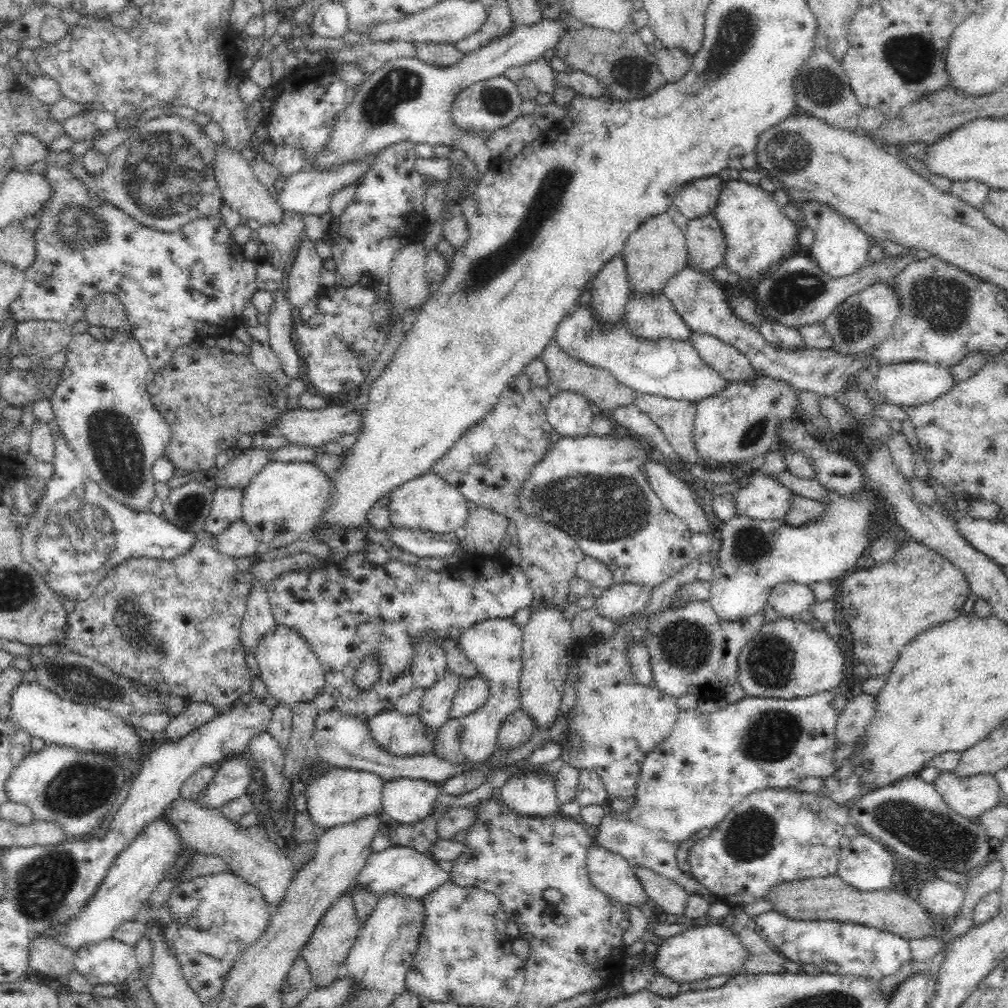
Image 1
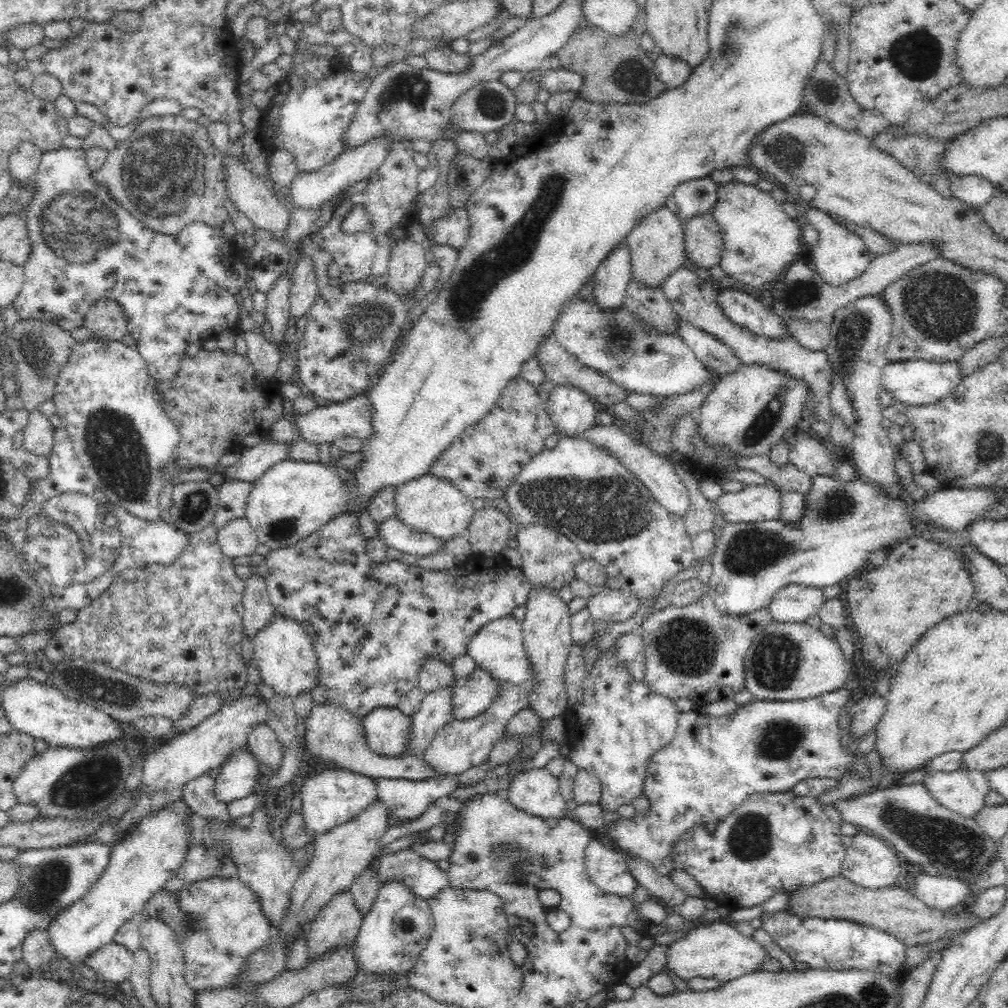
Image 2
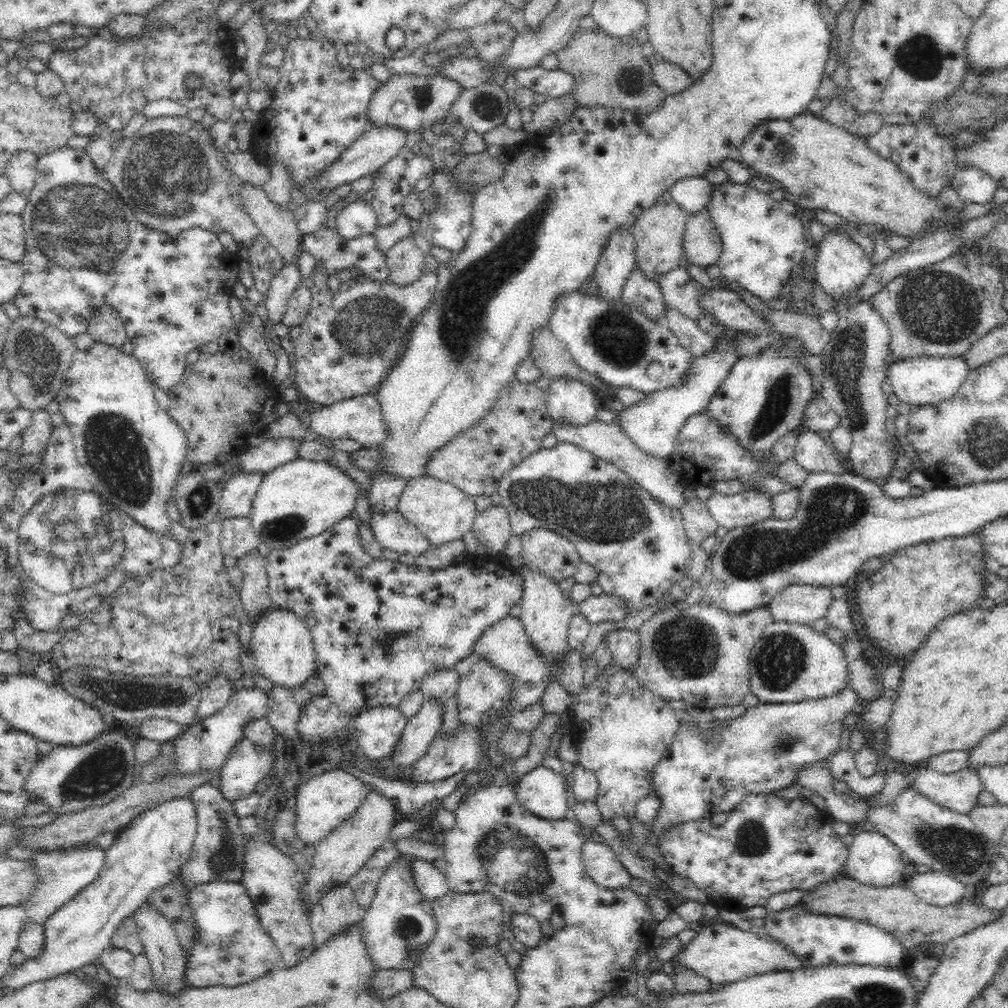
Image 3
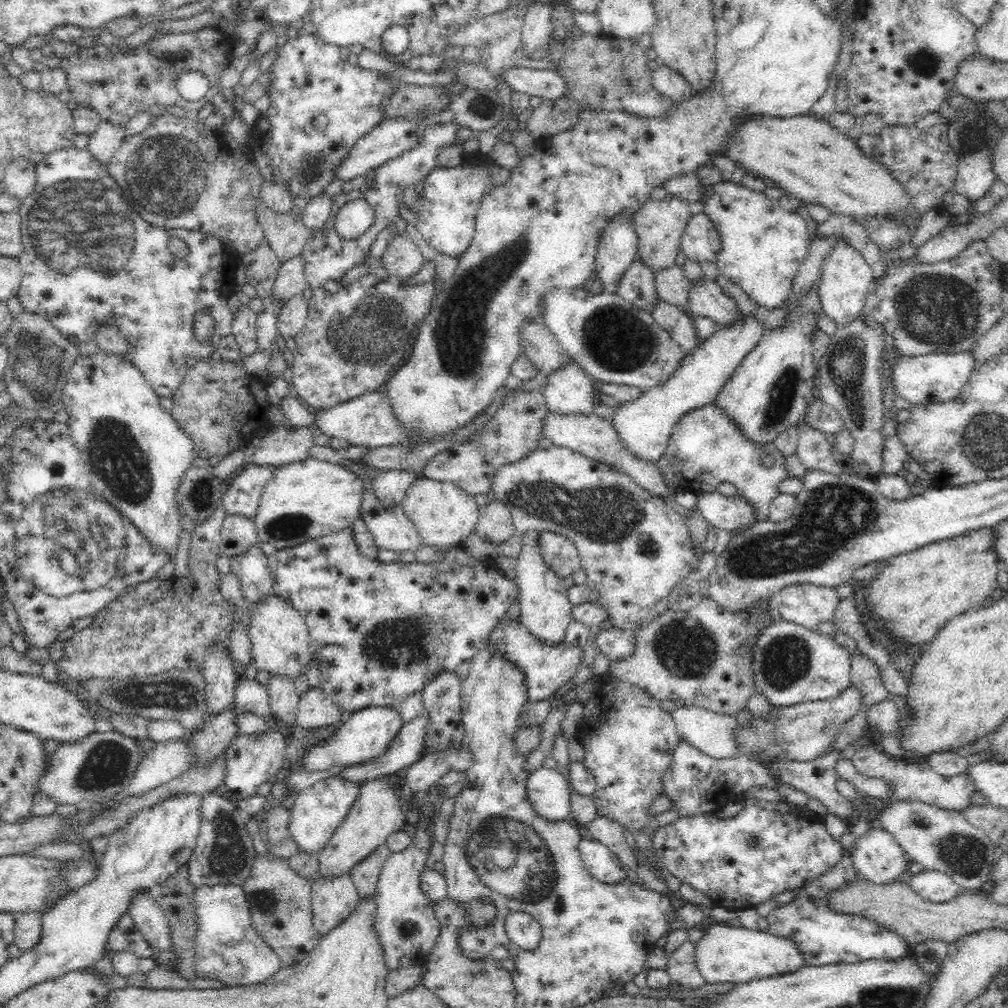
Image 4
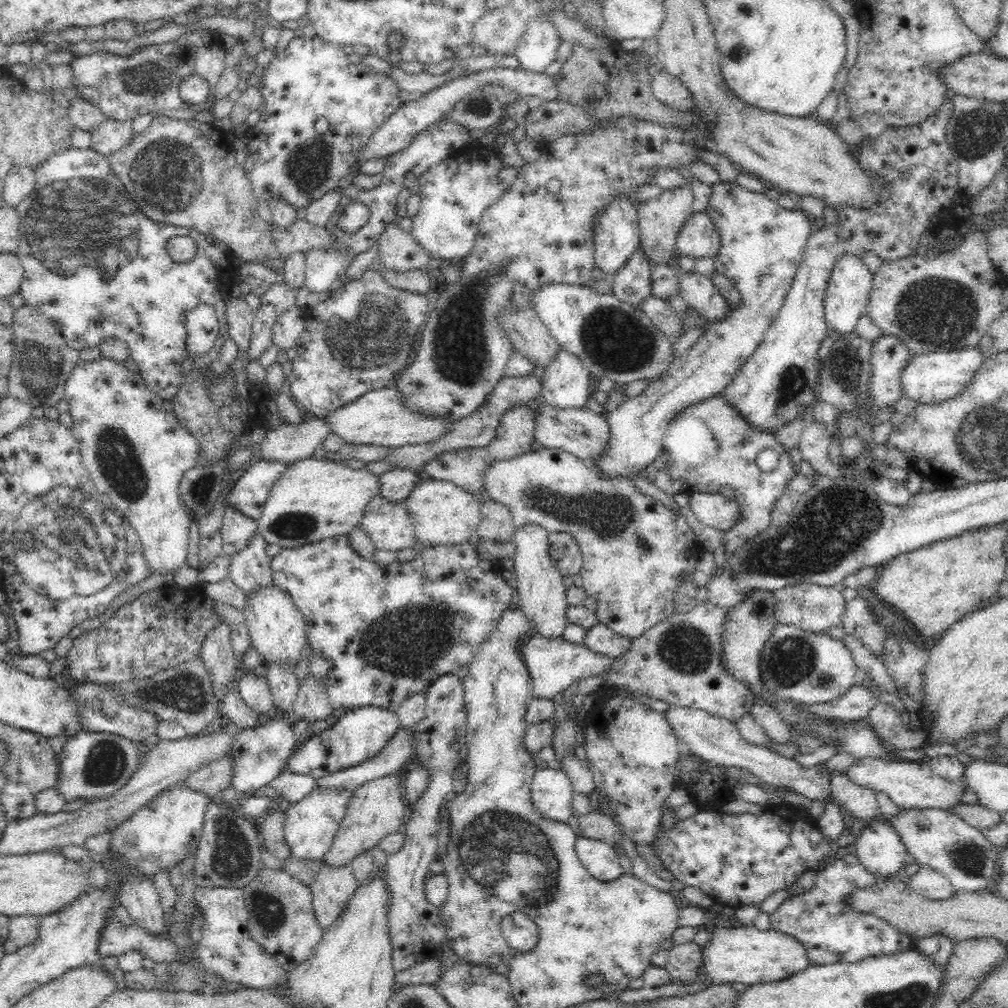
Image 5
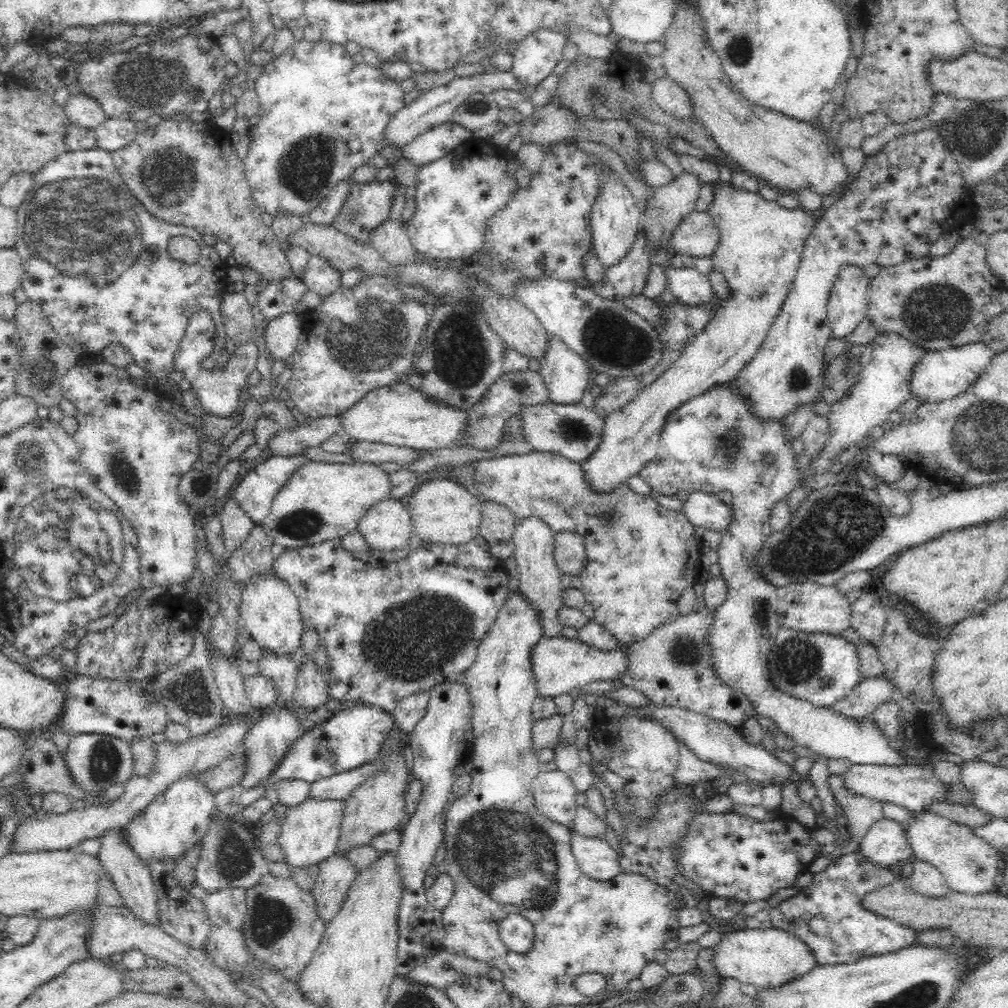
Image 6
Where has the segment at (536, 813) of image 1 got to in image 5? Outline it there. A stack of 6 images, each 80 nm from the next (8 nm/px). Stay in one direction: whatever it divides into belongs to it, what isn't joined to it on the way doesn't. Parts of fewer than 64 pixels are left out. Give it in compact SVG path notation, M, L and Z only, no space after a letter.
M554 765L536 769L531 782L531 799L544 818L572 823L575 817L572 804L574 793L569 776L562 769Z

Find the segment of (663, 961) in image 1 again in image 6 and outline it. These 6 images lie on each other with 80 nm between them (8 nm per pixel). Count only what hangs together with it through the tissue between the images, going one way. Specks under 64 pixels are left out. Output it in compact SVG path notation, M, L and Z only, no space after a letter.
M774 926L766 929L744 928L724 933L720 944L714 949L712 964L722 979L734 978L744 985L752 984L759 990L786 986L818 966L816 957L804 941L794 933Z

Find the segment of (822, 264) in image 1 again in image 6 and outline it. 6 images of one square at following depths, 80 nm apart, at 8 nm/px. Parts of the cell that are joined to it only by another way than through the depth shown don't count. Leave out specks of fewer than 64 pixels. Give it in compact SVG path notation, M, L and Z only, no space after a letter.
M852 265L843 266L829 294L827 318L831 336L850 336L867 316L870 279L864 271Z

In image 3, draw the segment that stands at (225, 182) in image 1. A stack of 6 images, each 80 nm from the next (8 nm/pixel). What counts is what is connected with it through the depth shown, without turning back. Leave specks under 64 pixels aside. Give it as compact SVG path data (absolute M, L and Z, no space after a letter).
M244 184L239 195L244 210L257 224L260 234L269 240L284 262L296 260L302 250L302 234L295 213L270 201L261 186Z

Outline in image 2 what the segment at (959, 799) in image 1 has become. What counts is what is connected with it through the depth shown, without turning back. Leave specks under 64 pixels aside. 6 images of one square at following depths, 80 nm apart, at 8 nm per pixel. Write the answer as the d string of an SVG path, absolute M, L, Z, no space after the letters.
M924 769L922 785L938 803L954 813L972 817L982 806L990 785L981 771L954 770L952 772Z

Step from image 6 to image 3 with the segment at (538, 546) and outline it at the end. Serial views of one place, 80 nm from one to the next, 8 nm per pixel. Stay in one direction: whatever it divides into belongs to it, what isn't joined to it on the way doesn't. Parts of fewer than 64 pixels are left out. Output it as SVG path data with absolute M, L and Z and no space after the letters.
M526 563L518 568L518 572L522 575L522 598L520 600L522 613L519 620L526 630L531 645L535 646L544 658L549 658L551 662L554 662L568 649L569 625L576 614L576 604L564 595L560 589L560 583L548 578L547 574L530 568Z

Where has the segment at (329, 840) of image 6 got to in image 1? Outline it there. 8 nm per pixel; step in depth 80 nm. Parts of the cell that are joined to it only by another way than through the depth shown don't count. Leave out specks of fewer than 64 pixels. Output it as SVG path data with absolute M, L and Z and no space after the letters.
M330 767L320 776L314 776L304 788L306 811L312 823L325 829L354 822L360 816L376 812L383 814L381 796L384 781L374 773Z

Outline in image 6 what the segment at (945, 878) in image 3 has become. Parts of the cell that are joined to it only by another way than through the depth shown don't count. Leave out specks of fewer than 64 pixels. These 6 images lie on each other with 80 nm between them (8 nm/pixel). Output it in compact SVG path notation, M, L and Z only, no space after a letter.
M915 858L912 874L907 883L916 892L928 897L944 896L950 889L944 875L935 866Z

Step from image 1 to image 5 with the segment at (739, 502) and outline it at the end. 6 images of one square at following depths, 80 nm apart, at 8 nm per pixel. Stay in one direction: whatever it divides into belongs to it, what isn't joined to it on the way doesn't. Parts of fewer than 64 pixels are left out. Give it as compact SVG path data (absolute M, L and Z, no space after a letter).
M692 493L687 506L702 525L720 532L729 530L740 519L740 510L734 498L720 493Z

